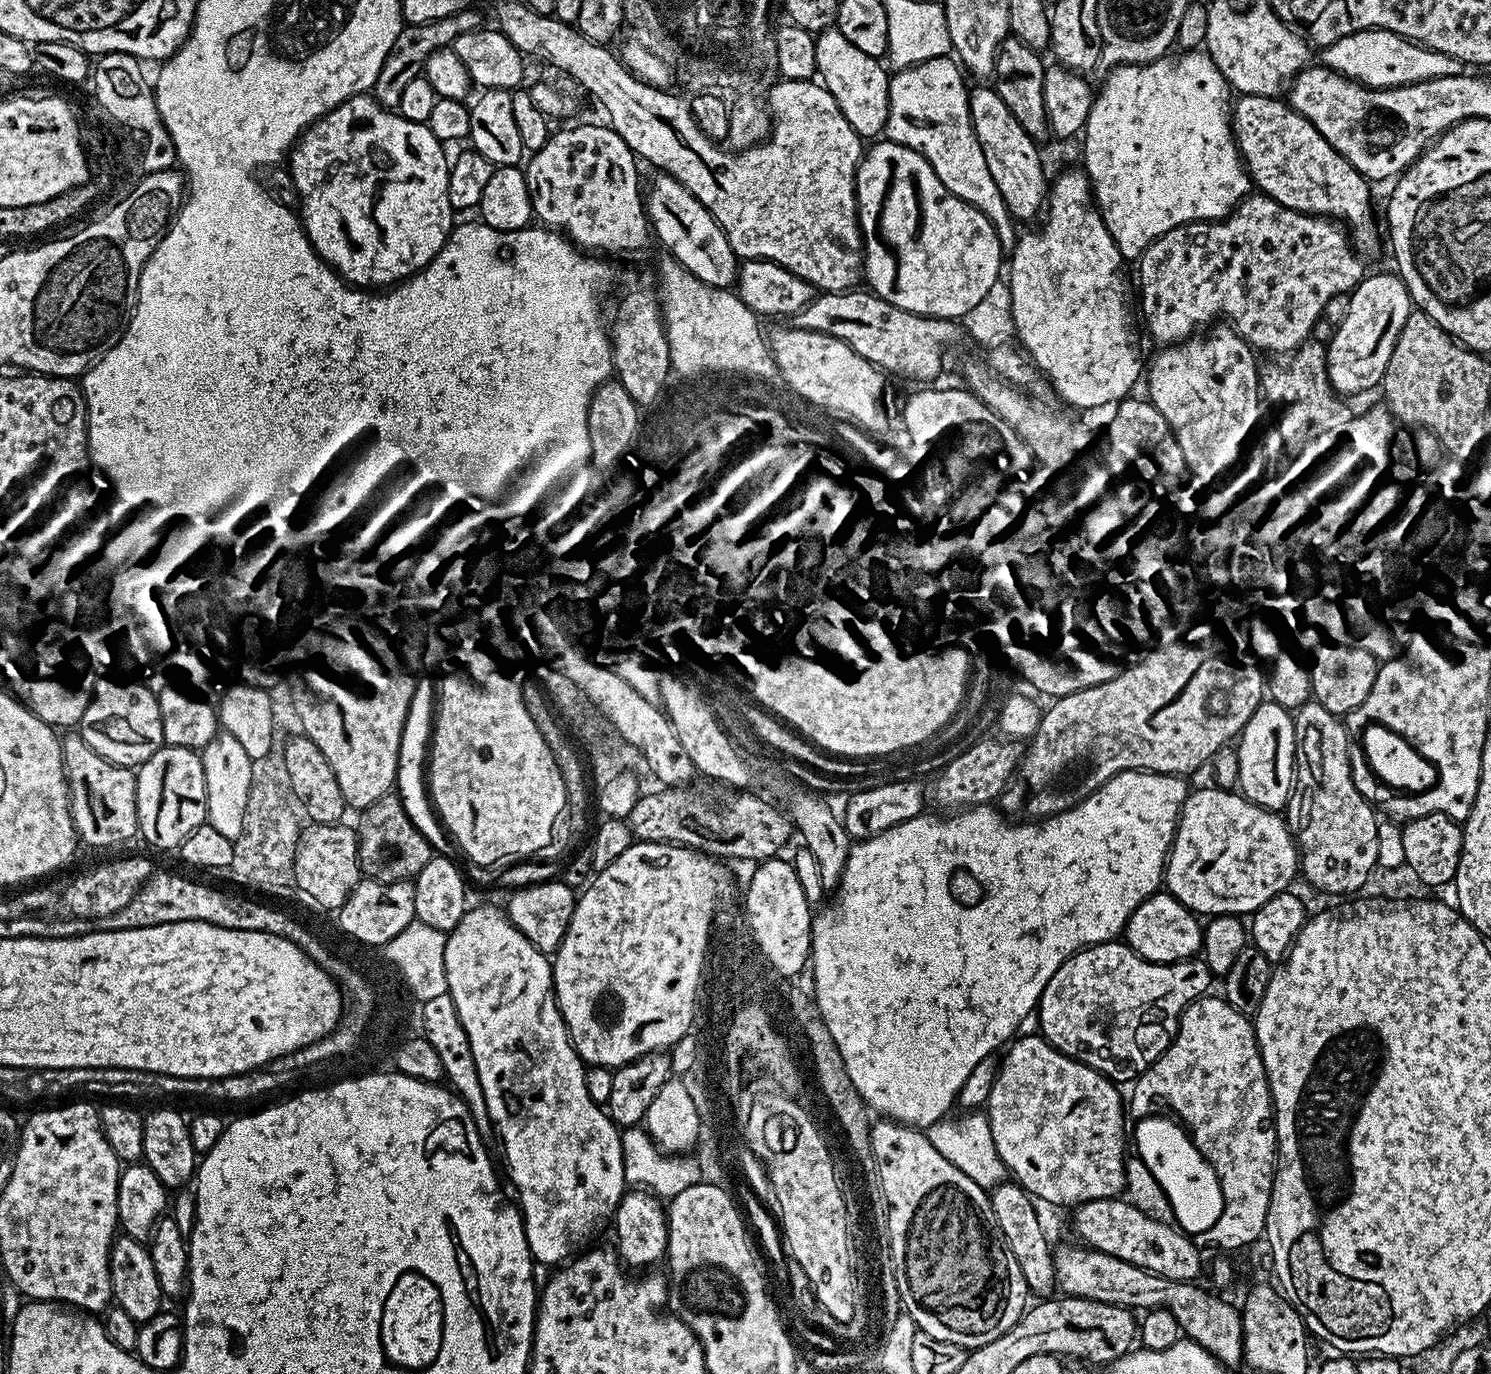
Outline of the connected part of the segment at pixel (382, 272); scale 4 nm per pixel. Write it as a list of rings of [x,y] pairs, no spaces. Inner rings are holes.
[[[361,94],[351,96],[346,102],[342,102],[334,110],[330,110],[321,120],[314,121],[309,128],[300,133],[300,139],[296,141],[290,153],[290,169],[300,196],[298,215],[303,223],[304,232],[308,240],[314,246],[318,255],[326,261],[347,283],[365,290],[384,290],[389,286],[395,286],[413,276],[431,262],[442,250],[447,242],[449,234],[454,227],[454,210],[450,206],[450,194],[448,193],[449,157],[444,157],[445,145],[438,137],[428,129],[427,124],[410,122],[399,111],[383,108],[377,102],[375,95]]]

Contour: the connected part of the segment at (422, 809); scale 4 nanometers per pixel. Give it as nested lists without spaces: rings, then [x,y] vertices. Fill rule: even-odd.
[[[424,682],[417,683],[416,692],[410,702],[408,717],[405,719],[404,733],[401,735],[400,759],[397,766],[395,787],[401,802],[406,806],[406,814],[418,826],[418,830],[428,839],[433,849],[440,850],[445,833],[438,823],[437,813],[430,803],[426,791],[426,753],[430,748],[430,737],[434,727],[434,688]],[[441,832],[441,833],[440,833]],[[444,835],[444,836],[443,836]]]

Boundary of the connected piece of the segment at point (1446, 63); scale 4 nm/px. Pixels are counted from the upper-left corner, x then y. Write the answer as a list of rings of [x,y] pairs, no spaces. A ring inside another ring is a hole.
[[[1378,28],[1366,32],[1356,32],[1352,36],[1334,42],[1323,49],[1323,67],[1333,68],[1365,84],[1367,88],[1397,88],[1403,84],[1416,84],[1420,80],[1429,80],[1435,76],[1459,76],[1462,72],[1460,61],[1452,56],[1436,52],[1433,48],[1425,48],[1422,44],[1413,44],[1403,36]]]

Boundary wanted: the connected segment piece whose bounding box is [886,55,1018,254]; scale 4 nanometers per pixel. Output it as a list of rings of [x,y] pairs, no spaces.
[[[951,55],[930,58],[909,68],[893,71],[888,81],[890,110],[886,136],[891,143],[922,154],[922,158],[930,162],[934,174],[942,178],[942,186],[946,186],[950,194],[982,210],[982,214],[990,218],[994,234],[998,234],[1001,253],[1011,254],[1016,248],[1018,224],[1013,220],[1006,202],[1002,202],[1002,193],[998,191],[994,178],[990,178],[982,146],[978,146],[968,105],[970,88],[964,85],[963,75],[961,65]]]

